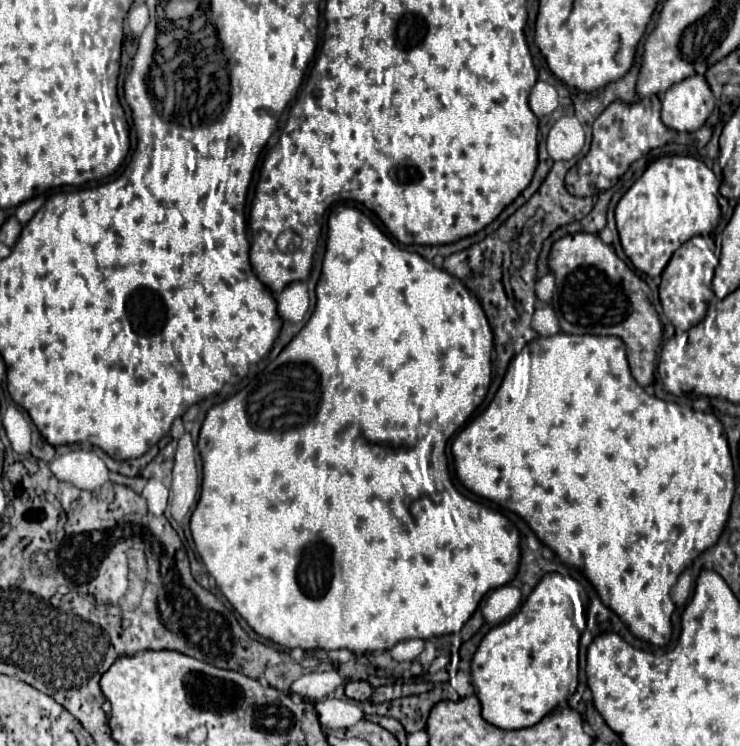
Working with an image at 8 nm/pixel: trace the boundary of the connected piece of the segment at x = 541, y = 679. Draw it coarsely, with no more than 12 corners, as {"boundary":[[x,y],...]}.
{"boundary":[[543,576],[471,662],[481,714],[527,728],[578,686],[589,604]]}

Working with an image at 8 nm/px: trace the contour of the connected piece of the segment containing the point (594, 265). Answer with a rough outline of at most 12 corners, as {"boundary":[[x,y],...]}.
{"boundary":[[597,234],[557,240],[567,334],[623,338],[651,384],[663,330],[649,286]]}

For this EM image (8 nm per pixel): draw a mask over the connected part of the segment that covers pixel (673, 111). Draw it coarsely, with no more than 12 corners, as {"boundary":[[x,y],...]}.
{"boundary":[[705,76],[671,86],[661,120],[677,132],[701,128],[715,96]]}

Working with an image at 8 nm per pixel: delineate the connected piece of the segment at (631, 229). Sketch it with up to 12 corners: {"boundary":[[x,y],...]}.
{"boundary":[[695,156],[651,162],[615,208],[631,264],[655,278],[721,217]]}

